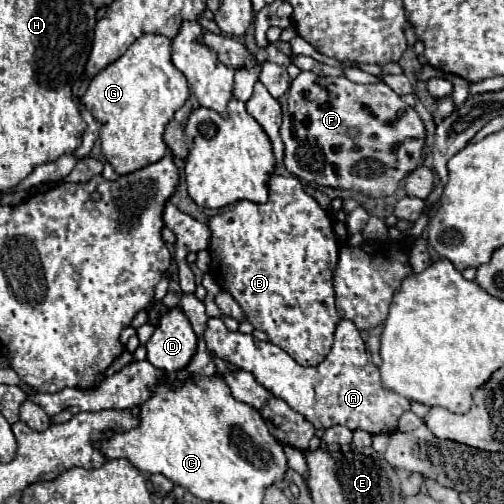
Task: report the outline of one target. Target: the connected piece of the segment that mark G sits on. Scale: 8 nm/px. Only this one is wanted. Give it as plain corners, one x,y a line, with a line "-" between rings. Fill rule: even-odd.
143,34
129,50
103,68
83,94
83,104
99,124
101,150
117,174
145,168
167,154
163,130
189,98
185,76
171,62
171,40
157,34

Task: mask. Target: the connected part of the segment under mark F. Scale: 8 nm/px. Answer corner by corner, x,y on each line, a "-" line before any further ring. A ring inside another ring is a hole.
301,72
289,88
287,110
283,112
281,140
285,144
285,168
305,182
331,188
357,190
373,198
389,196
399,182
421,164
425,146
425,126
419,114
407,106
387,84
355,84
345,76
317,76

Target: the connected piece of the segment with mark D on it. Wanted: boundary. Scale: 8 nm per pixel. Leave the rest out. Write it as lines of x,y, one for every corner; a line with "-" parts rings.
177,308
159,318
159,326
147,342
147,360
165,372
183,370
197,350
197,334
191,322

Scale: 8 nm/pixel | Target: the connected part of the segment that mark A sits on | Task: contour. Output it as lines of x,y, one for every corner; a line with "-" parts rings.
209,318
207,320
207,326
205,326
205,334
203,334
205,342
207,342
207,348
211,354
223,358
225,362
241,368
241,370
247,370
251,372
257,382
261,386
265,386
275,398
281,398
285,400
295,412
299,412
305,420
309,420
315,428
329,428
333,424
341,424
341,426
347,426
349,430
365,430
369,434
393,434
397,430
397,422
401,418
403,412
409,410
409,400
407,398
401,398
399,394
395,392
389,392
381,386
381,380
379,380
379,368
371,362
371,354
365,346
365,342
361,340
361,334
357,330
357,326
351,322
351,320
341,320
337,324
337,330
335,330
335,342
333,342
333,348
329,352
329,356
315,368
305,368
301,364
295,364
295,360
283,352
279,346
271,344
271,342
261,342
257,338
253,338
251,334
241,334
241,332
229,332
223,324
221,318

